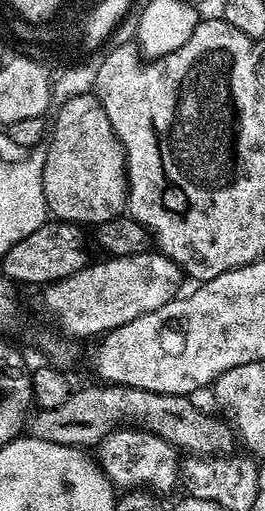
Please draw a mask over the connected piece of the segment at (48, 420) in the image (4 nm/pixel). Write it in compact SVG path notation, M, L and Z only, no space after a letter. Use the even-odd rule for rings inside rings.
M103 383L102 388L82 388L71 391L69 398L55 408L38 408L29 417L29 435L44 442L67 444L85 449L86 444L97 446L108 434L119 428L136 428L164 438L175 449L186 449L190 454L226 454L234 442L236 432L225 419L201 412L190 396L160 394L152 390L129 388L123 384Z

